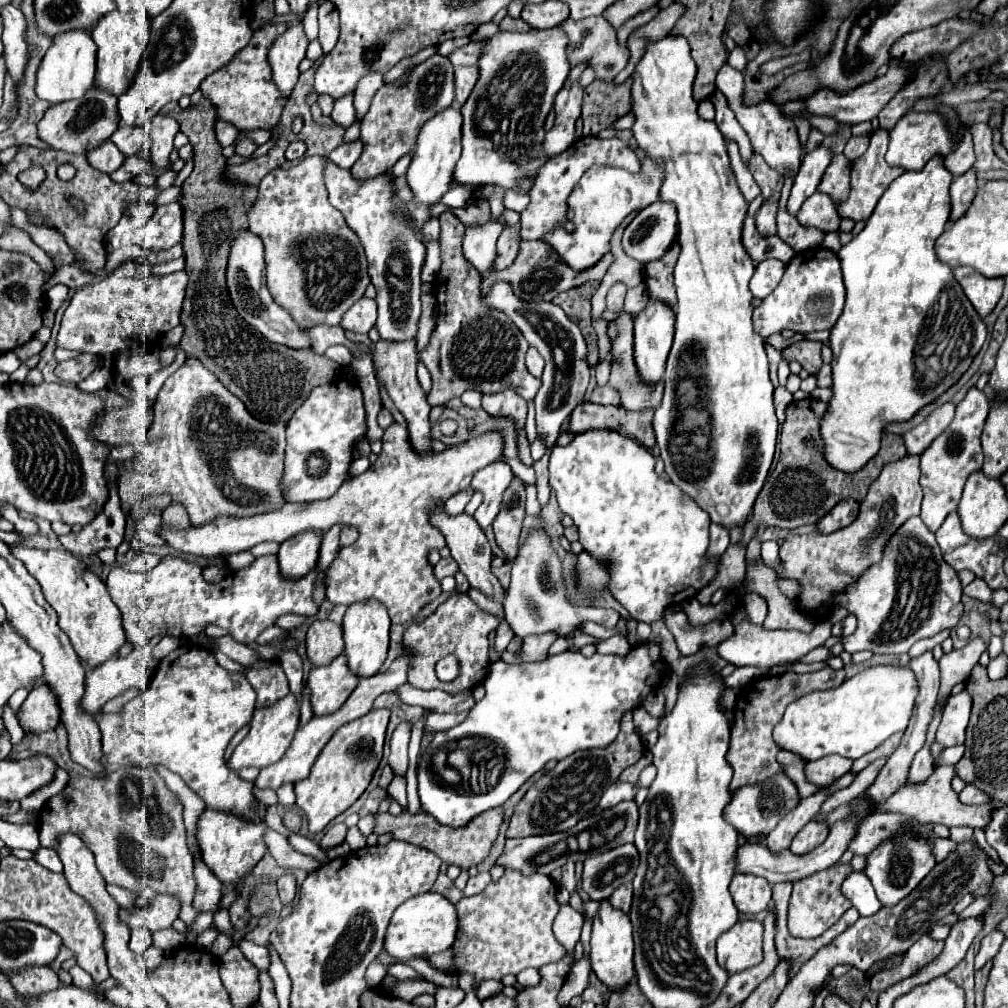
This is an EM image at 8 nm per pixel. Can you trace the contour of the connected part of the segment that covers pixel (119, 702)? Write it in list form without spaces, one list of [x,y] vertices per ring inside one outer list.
[[[125,692],[123,696],[117,696],[115,700],[109,700],[105,706],[103,706],[103,714],[111,714],[111,712],[119,712],[121,706],[131,698],[131,692]]]

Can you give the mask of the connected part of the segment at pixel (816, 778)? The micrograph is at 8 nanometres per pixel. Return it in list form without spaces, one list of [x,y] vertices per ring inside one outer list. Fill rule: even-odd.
[[[825,756],[805,764],[805,778],[815,786],[827,786],[845,772],[849,772],[851,766],[853,760],[847,760],[843,756]]]

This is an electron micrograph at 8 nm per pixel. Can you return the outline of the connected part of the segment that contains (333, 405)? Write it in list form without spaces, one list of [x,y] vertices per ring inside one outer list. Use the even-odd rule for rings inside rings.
[[[337,378],[331,384],[313,388],[309,398],[301,404],[301,408],[297,408],[287,424],[283,476],[283,492],[287,502],[313,502],[333,496],[347,478],[355,442],[365,434],[367,414],[361,388],[355,382]]]

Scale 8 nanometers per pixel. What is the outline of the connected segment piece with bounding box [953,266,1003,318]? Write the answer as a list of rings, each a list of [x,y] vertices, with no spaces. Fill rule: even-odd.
[[[955,268],[955,280],[961,284],[965,296],[973,304],[975,312],[985,318],[999,302],[1003,292],[1003,278],[985,278],[973,268]]]

